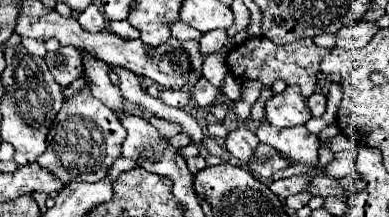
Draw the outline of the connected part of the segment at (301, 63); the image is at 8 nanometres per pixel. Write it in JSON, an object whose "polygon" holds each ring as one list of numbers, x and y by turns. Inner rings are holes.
{"polygon":[[251,37,245,43,239,43,229,51,227,65,229,65,229,71,235,73,235,77,239,77,239,79,257,79,257,81,263,83,261,97,259,97,259,101,253,103,251,119,253,121,265,121,263,105,273,95,271,85,277,79,283,79,287,85,297,83,303,89,303,95,311,97,315,93,315,81,317,81,321,59,329,52,326,48,317,47,311,39,301,39,301,41,295,41,291,45,273,45,267,37]]}

